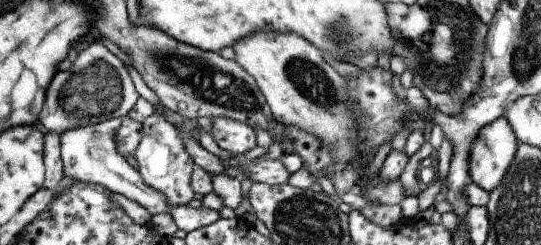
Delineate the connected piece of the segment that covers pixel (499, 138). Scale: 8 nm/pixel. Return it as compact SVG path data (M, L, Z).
M501 115L481 128L472 140L468 156L472 181L491 192L506 175L518 146L518 138L507 117Z

